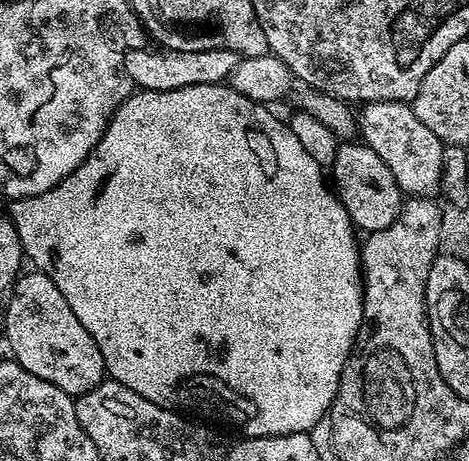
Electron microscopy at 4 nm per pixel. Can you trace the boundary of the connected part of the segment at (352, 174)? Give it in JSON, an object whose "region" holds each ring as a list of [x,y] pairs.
{"region":[[[344,141],[335,157],[333,173],[333,189],[349,212],[352,226],[363,232],[374,232],[385,229],[397,220],[405,194],[399,191],[400,179],[396,171],[389,168],[380,151],[374,150],[369,144],[358,146],[355,142]]]}

